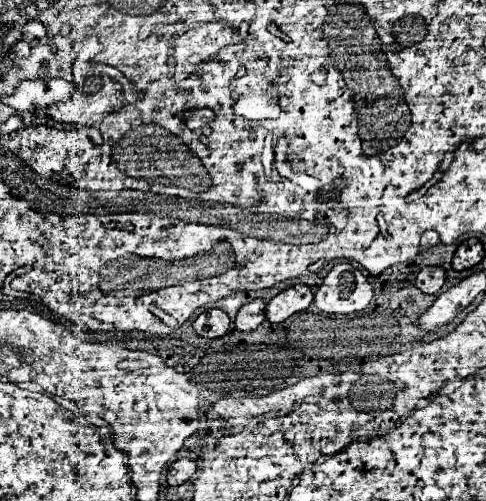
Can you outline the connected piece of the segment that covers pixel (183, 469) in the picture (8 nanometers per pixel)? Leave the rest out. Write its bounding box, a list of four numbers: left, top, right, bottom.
[168,457,196,485]

